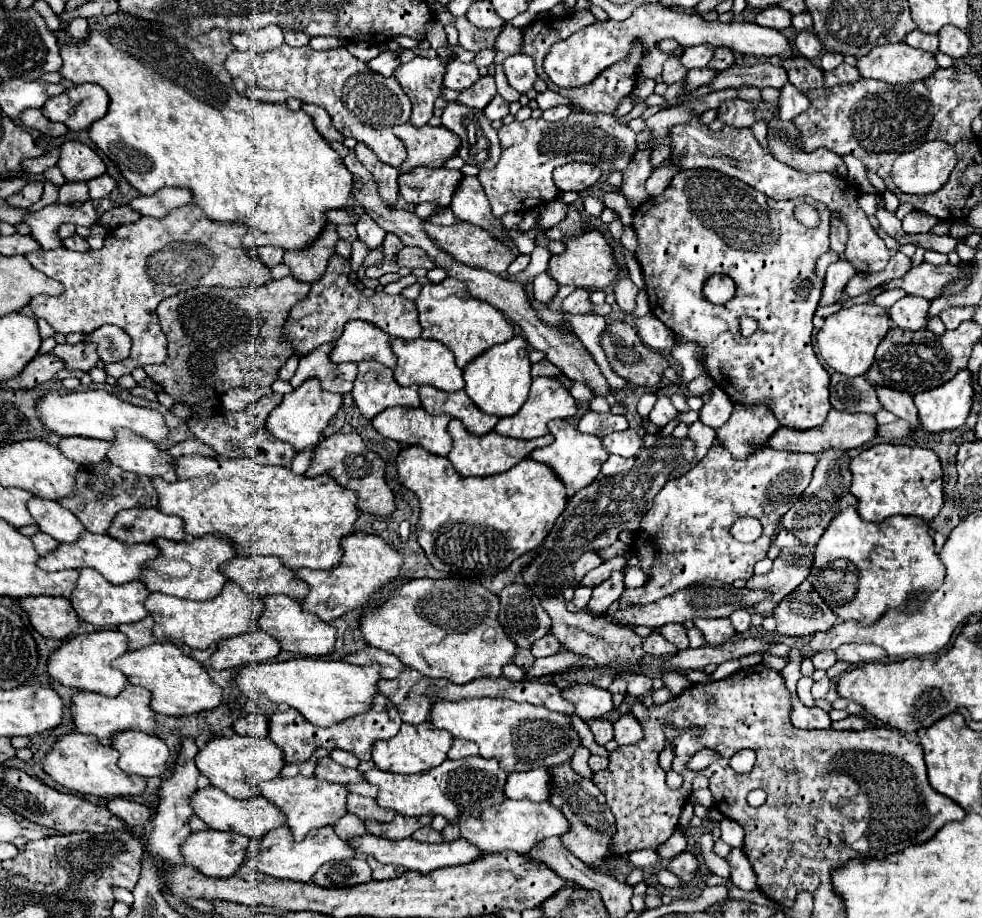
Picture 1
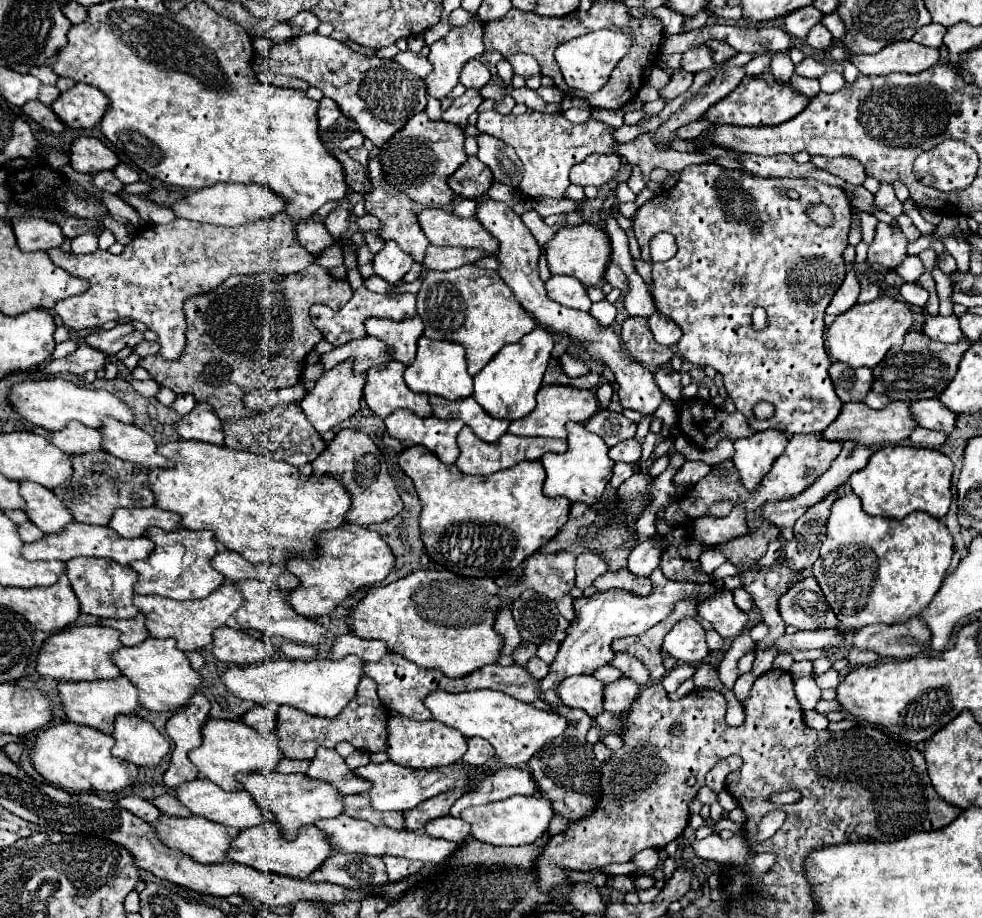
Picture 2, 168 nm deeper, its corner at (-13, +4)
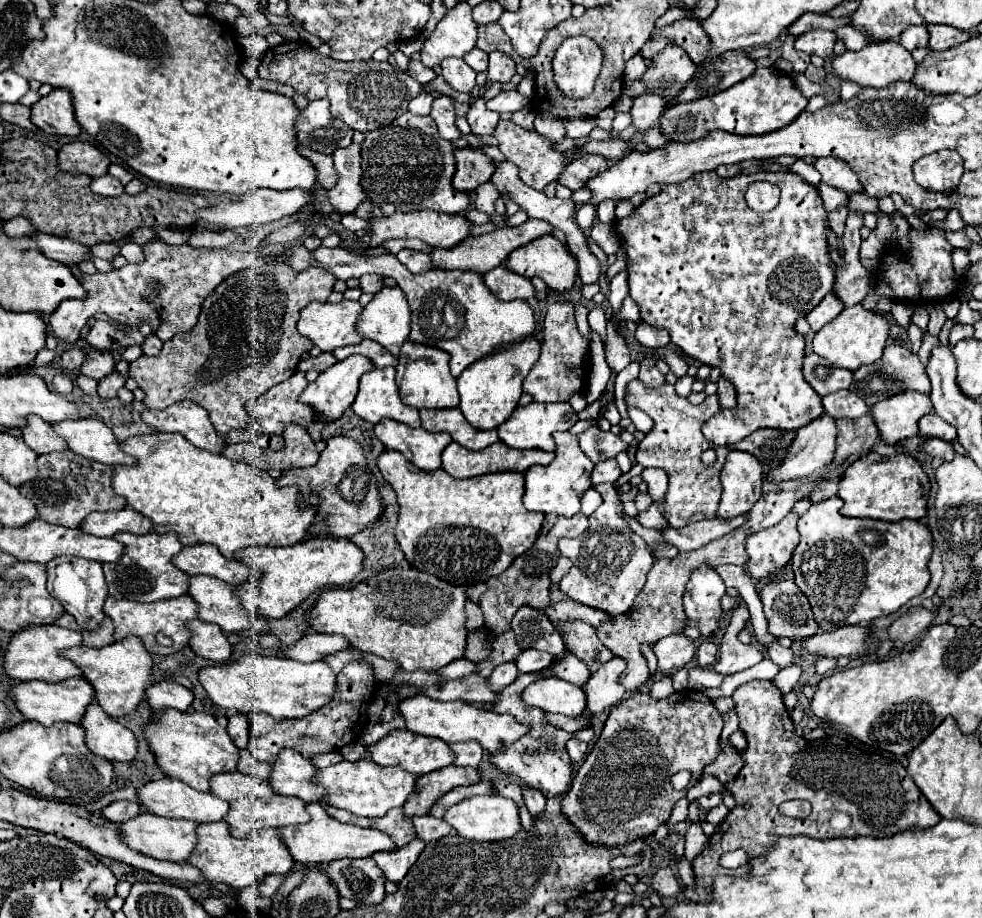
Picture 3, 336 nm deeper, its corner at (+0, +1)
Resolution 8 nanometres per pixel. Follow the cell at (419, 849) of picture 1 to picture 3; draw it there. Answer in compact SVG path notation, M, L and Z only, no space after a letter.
M309 803L307 813L311 815L311 821L305 825L289 825L279 829L279 837L289 849L293 861L297 865L313 865L313 863L329 863L343 857L371 857L377 851L391 851L395 849L395 843L389 835L383 835L377 829L363 829L357 825L343 825L337 819L331 819L321 803Z

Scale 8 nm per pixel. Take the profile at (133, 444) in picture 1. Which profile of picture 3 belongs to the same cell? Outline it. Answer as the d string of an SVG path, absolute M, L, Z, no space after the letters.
M73 419L51 425L77 455L105 465L135 465L135 459L121 451L113 431L97 419Z

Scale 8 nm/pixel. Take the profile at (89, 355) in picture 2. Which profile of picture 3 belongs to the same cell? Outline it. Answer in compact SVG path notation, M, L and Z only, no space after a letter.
M89 351L85 363L81 365L81 373L93 377L95 381L101 381L113 371L115 371L115 359L109 351Z

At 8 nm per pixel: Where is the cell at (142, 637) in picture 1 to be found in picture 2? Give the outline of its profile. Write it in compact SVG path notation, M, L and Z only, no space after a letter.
M136 614L132 620L102 620L102 624L120 630L124 646L138 646L150 638L146 630L146 614Z

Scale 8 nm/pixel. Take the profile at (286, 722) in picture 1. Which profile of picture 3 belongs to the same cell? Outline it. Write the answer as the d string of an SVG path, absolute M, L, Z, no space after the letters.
M353 661L343 667L343 671L337 675L335 693L329 705L301 717L301 719L275 719L267 713L249 713L249 751L265 763L271 763L275 755L289 747L299 751L303 757L313 757L327 751L339 751L341 747L355 743L361 739L365 727L367 727L367 707L375 695L377 679L373 669L365 661Z

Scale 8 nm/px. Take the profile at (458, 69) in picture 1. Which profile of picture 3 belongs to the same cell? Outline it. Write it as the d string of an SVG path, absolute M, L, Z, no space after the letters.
M459 57L443 59L441 67L443 67L443 79L445 79L455 91L463 91L463 93L471 93L471 91L473 91L477 73L475 73L463 59L459 59Z

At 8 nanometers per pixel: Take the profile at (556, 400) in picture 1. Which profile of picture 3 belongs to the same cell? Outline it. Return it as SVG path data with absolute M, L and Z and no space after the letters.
M529 403L525 407L517 407L513 415L497 427L497 431L499 431L499 439L513 449L555 451L553 433L569 431L575 423L577 423L577 413L571 409L569 403Z

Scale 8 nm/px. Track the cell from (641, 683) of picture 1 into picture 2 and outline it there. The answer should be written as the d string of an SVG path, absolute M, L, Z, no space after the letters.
M620 652L612 660L612 666L618 668L624 676L632 678L636 684L640 684L640 688L644 688L644 686L650 684L650 672L634 656L628 656L628 654L622 654Z

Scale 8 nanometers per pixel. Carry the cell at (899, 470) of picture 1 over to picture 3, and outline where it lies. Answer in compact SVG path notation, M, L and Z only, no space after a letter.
M865 453L857 459L839 481L837 497L843 499L841 513L845 517L867 517L881 521L901 521L901 519L923 519L927 515L927 495L929 479L917 459L911 455L883 457L879 453Z

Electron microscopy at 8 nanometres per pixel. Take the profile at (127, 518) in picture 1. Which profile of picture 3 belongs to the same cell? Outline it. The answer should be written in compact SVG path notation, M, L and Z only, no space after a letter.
M125 507L119 511L107 511L107 513L89 513L79 529L83 529L85 533L97 535L97 537L113 537L119 531L127 531L127 533L149 533L151 531L151 521L147 517L143 517L141 513Z

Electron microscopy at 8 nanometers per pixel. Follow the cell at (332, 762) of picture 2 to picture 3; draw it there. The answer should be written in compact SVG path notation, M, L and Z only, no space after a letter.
M279 751L267 777L269 787L279 795L293 795L305 803L319 799L319 787L311 785L309 779L317 773L311 761L297 751Z

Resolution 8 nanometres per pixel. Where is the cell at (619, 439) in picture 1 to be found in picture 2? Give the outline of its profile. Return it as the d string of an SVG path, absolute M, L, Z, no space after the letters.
M628 438L628 440L622 440L620 444L612 446L610 456L614 462L620 462L620 460L622 462L636 462L642 456L642 446L636 438Z

